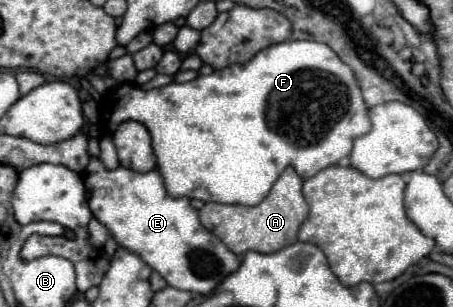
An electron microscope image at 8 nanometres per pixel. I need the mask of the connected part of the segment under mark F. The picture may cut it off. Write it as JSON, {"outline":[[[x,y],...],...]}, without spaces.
{"outline":[[[308,39],[276,43],[256,53],[244,65],[230,65],[210,75],[198,75],[188,83],[170,83],[148,91],[124,83],[104,105],[102,123],[112,133],[116,125],[130,119],[148,127],[158,169],[172,197],[238,205],[258,205],[286,167],[292,167],[302,179],[308,179],[336,165],[342,157],[350,155],[354,139],[370,129],[368,107],[354,71],[326,43]]]}

